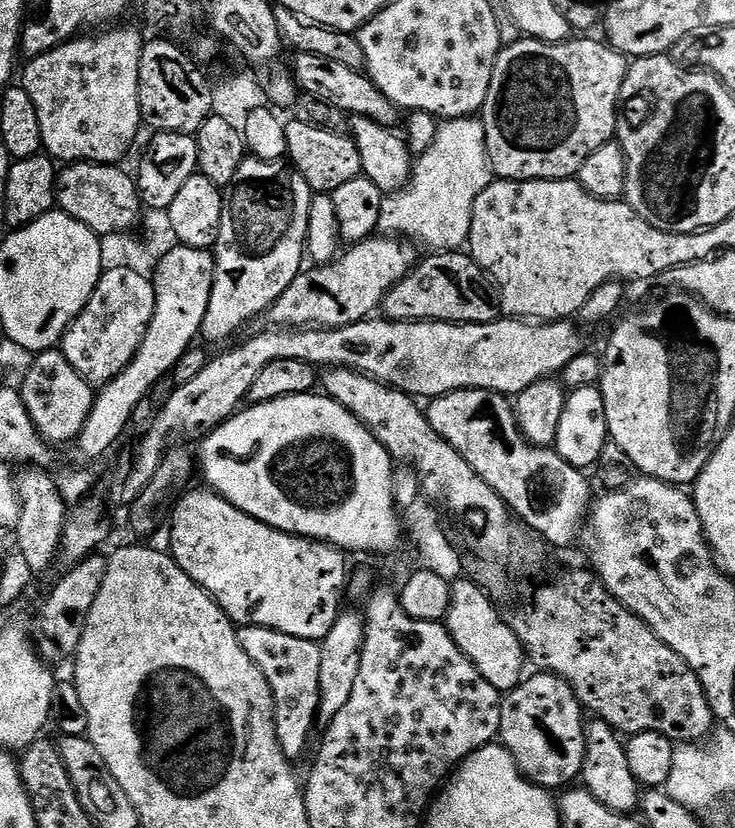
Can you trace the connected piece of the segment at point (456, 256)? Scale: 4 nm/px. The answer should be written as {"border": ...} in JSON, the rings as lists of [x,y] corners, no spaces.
{"border":[[[463,251],[428,254],[386,294],[382,312],[387,319],[444,320],[447,324],[489,324],[501,319],[502,294],[495,280]]]}

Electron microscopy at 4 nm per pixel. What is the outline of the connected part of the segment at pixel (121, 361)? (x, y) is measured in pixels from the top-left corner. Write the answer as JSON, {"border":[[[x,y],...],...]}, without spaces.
{"border":[[[128,269],[105,272],[82,314],[64,332],[62,351],[70,366],[93,386],[108,384],[122,374],[138,354],[142,338],[146,338],[146,330],[154,318],[155,301],[151,279]]]}

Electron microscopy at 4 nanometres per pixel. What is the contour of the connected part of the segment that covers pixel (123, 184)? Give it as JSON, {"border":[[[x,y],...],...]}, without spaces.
{"border":[[[70,164],[61,167],[56,178],[56,203],[59,211],[70,214],[99,237],[119,232],[131,233],[135,224],[142,220],[142,201],[133,173],[123,172],[122,169],[115,164]]]}

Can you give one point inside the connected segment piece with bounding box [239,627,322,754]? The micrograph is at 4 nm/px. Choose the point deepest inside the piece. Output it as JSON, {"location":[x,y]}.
{"location":[291,665]}

